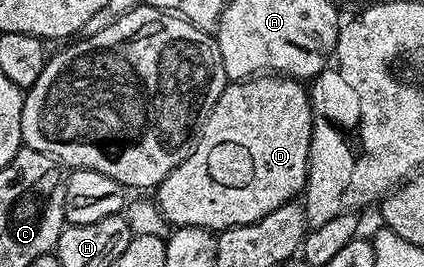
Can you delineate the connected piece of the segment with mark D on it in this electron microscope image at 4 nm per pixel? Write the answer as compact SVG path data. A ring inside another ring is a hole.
M263 73L253 79L227 82L186 160L158 184L159 213L174 227L206 227L215 233L268 217L268 213L291 202L297 196L294 194L305 188L313 124L314 109L307 88L293 77Z

